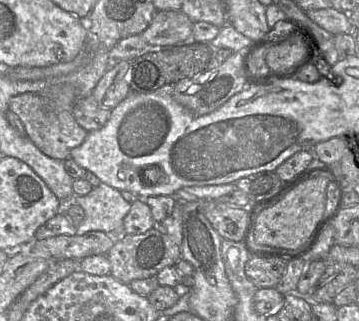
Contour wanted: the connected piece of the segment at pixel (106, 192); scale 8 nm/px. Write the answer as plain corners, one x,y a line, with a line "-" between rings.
101,183
87,195
74,196
76,204
84,210
83,222
77,227
76,235
90,231
122,232
123,220
131,203
117,189

